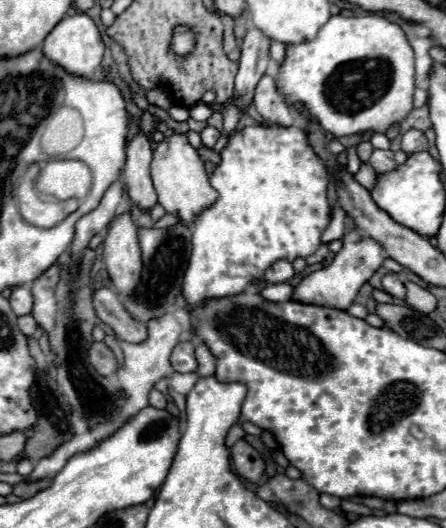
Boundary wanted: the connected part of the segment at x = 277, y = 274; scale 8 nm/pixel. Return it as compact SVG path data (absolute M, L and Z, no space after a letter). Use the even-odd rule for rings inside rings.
M276 261L266 273L264 273L264 279L268 283L286 283L294 277L294 269L292 269L292 263L288 261Z

